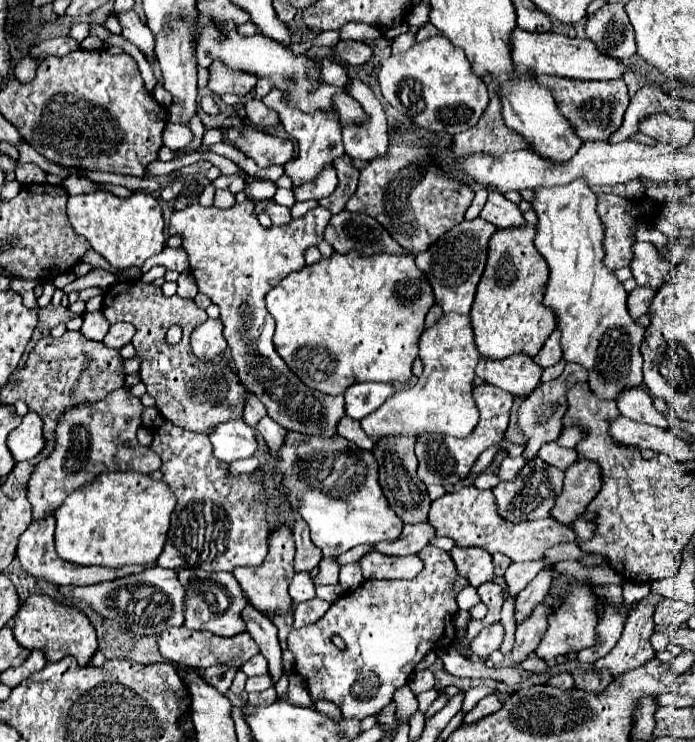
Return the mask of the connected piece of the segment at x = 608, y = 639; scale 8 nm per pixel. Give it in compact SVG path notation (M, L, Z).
M605 604L601 608L601 622L599 622L599 642L587 650L581 650L577 654L579 662L595 664L599 658L603 658L619 640L621 630L625 624L625 612L615 610L611 604Z

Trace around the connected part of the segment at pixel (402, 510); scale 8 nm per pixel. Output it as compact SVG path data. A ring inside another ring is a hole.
M383 436L383 438L375 440L375 448L373 448L373 456L379 464L379 484L385 492L391 508L407 524L425 522L427 510L431 506L427 488L417 476L417 458L415 458L413 446L415 446L413 436Z

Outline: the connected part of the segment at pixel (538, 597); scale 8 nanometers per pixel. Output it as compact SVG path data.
M551 566L541 570L525 590L519 592L517 600L515 600L515 622L521 624L523 620L527 620L531 616L531 612L535 610L535 606L539 606L543 602L543 598L547 596L549 592L549 586L551 586L551 576L553 576L553 570Z

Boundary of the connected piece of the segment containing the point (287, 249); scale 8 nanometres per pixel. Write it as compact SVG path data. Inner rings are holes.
M253 180L247 188L249 188L251 198L245 200L243 204L235 204L233 208L227 208L227 210L219 210L219 208L213 208L213 206L203 208L195 198L193 202L189 202L189 206L185 210L179 210L179 212L171 214L167 234L169 236L179 234L183 238L181 248L189 256L189 270L197 280L199 292L207 294L211 298L211 302L215 306L219 306L219 310L221 310L223 336L229 344L237 374L239 374L241 382L263 402L263 406L267 408L269 418L273 418L285 430L301 432L305 436L335 436L337 424L345 416L343 398L341 396L327 396L327 394L321 394L317 390L311 390L287 368L287 364L283 362L283 358L277 354L277 350L273 346L275 322L273 322L271 314L267 314L267 308L265 308L265 294L273 286L277 286L285 276L289 276L291 272L297 272L305 266L303 252L309 246L315 246L319 240L323 240L323 230L325 230L331 214L327 214L327 210L323 210L319 206L319 208L311 210L309 214L305 214L303 218L299 218L299 220L295 220L287 226L263 228L257 222L257 218L253 216L253 208L255 208L253 200L259 200L263 196L273 196L277 186L269 180Z

